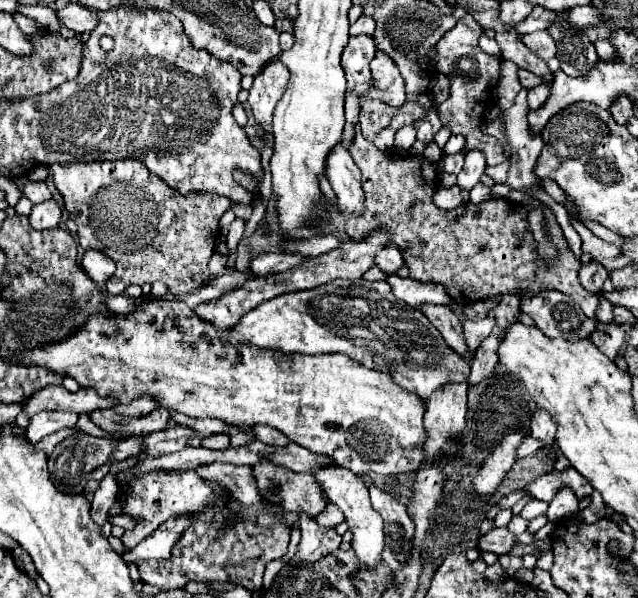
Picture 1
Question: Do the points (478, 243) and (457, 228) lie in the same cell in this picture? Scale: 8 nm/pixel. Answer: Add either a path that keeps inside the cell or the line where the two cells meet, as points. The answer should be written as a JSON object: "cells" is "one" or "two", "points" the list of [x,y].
{"cells":"one","points":[[467,236]]}

